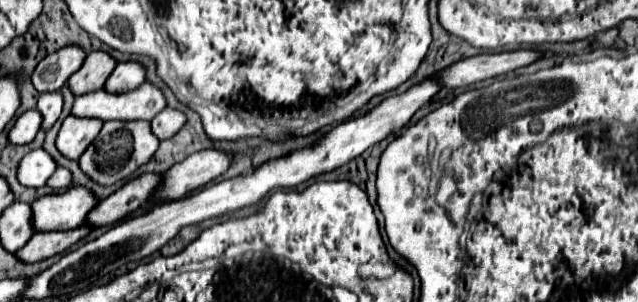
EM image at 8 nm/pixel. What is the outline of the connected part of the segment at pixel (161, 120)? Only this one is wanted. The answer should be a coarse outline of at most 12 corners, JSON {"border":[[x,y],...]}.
{"border":[[163,109],[151,121],[153,135],[163,141],[173,137],[185,115]]}

